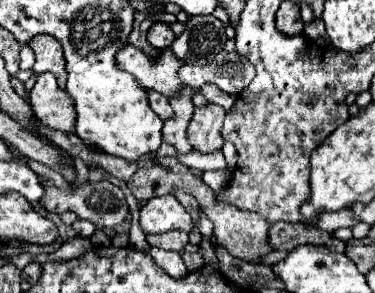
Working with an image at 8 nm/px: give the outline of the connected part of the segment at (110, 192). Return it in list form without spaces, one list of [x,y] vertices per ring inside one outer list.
[[[40,178],[42,180],[42,188],[44,188],[44,196],[40,198],[40,206],[50,212],[50,214],[62,214],[62,212],[74,212],[78,218],[82,220],[90,220],[92,224],[96,224],[98,228],[114,228],[118,224],[124,222],[126,214],[128,214],[128,204],[124,200],[124,194],[118,186],[110,184],[108,180],[100,180],[100,182],[86,182],[82,186],[72,184],[70,192],[60,190],[54,182]]]

